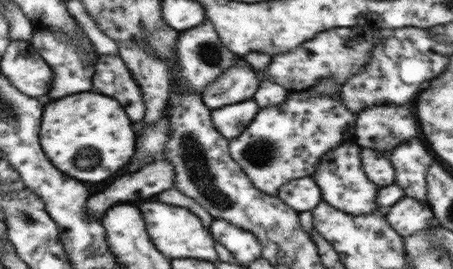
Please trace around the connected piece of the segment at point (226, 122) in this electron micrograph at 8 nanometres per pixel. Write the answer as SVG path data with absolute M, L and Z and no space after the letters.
M254 99L211 110L211 122L226 139L236 138L254 120L261 107Z

